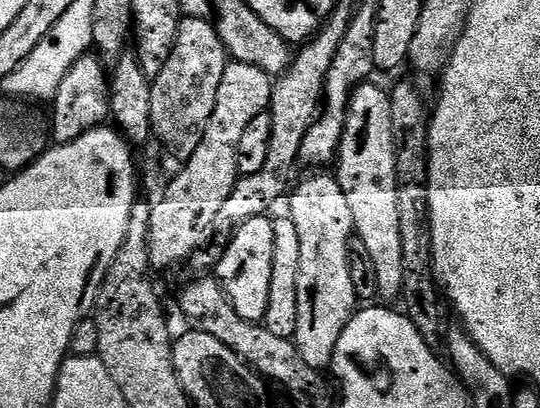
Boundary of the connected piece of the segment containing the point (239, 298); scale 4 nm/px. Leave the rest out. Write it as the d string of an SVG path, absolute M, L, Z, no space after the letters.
M269 217L252 218L240 224L229 235L230 243L218 262L216 277L222 284L222 291L228 296L232 308L244 320L262 322L268 312L268 296L272 292L272 268L274 267L274 249L276 232Z

